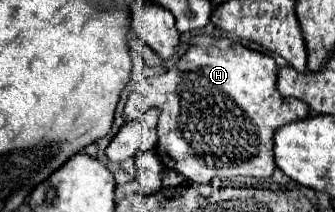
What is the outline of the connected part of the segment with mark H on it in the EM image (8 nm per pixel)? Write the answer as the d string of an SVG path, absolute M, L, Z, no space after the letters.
M200 35L190 39L190 49L186 55L160 77L150 77L140 81L128 97L124 107L124 121L138 119L148 107L160 109L158 119L158 145L156 153L162 165L184 175L190 183L208 183L212 177L256 177L266 179L274 173L274 133L292 123L302 121L310 115L310 109L300 99L284 99L276 89L276 61L264 53L252 51L242 43L230 39Z

